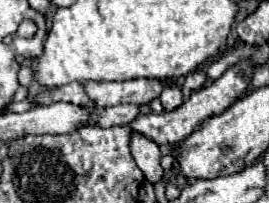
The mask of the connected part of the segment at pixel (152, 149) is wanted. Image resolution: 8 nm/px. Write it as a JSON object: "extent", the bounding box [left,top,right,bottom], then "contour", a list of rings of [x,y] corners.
{"extent":[130,131,164,183],"contour":[[[132,131],[132,135],[130,135],[130,151],[132,151],[132,157],[134,157],[136,165],[140,167],[140,171],[144,173],[144,177],[150,183],[156,183],[156,181],[162,179],[164,171],[160,167],[160,157],[162,155],[160,155],[158,143],[144,137],[142,133]]]}

